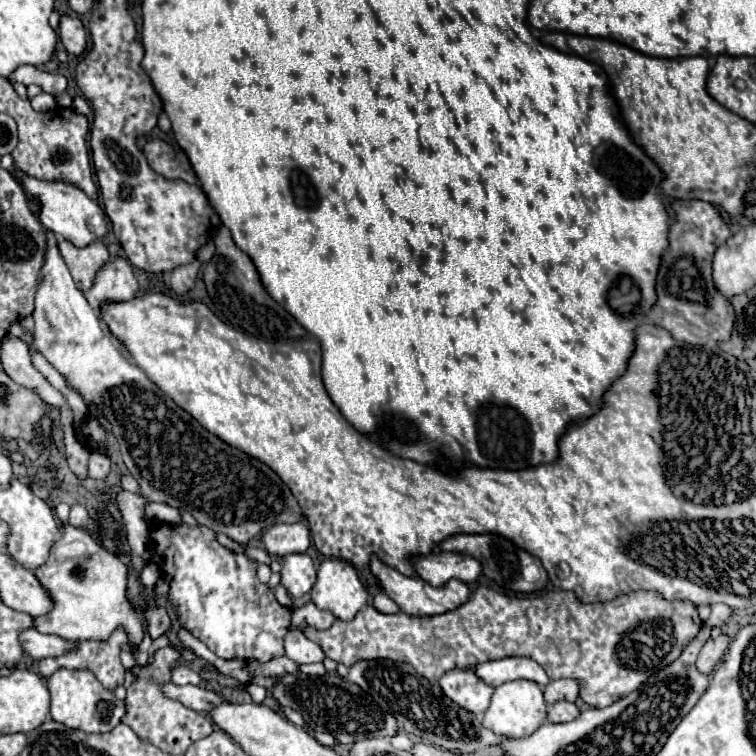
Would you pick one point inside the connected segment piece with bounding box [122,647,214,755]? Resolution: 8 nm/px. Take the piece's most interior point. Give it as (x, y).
(169, 725)

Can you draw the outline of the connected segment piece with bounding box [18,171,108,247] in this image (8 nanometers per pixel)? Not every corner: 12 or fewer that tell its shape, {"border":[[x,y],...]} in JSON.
{"border":[[18,173],[40,223],[74,247],[108,233],[102,207],[66,183]]}

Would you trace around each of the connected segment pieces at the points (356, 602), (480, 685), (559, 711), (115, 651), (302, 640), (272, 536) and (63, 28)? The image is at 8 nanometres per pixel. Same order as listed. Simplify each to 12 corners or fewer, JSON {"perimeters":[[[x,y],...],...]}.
{"perimeters":[[[324,559],[310,589],[318,609],[352,621],[368,591],[356,569]],[[448,671],[440,687],[456,705],[484,715],[494,687],[474,671]],[[558,701],[548,707],[546,721],[566,723],[580,715],[570,701]],[[122,629],[108,641],[78,641],[78,651],[38,661],[40,677],[90,669],[106,689],[122,685]],[[298,629],[286,633],[284,653],[298,665],[324,659],[324,651]],[[276,523],[266,531],[270,557],[306,553],[306,523]],[[62,15],[60,41],[72,55],[86,51],[78,17]]]}

